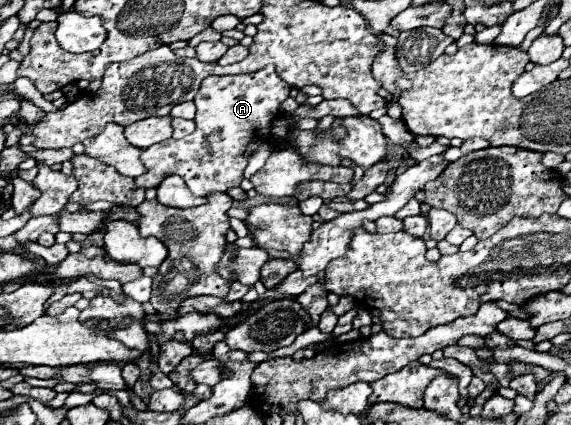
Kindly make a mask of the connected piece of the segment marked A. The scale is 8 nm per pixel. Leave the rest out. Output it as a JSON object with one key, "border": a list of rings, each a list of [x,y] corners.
{"border":[[[267,65],[253,75],[245,73],[207,77],[195,95],[195,133],[145,149],[141,161],[145,163],[147,173],[137,177],[135,183],[143,189],[149,189],[157,187],[165,175],[175,173],[183,177],[191,193],[197,197],[205,197],[211,191],[227,191],[231,187],[239,187],[251,153],[259,145],[273,141],[271,121],[279,115],[279,105],[289,97],[289,91],[291,87],[275,73],[273,65]]]}

